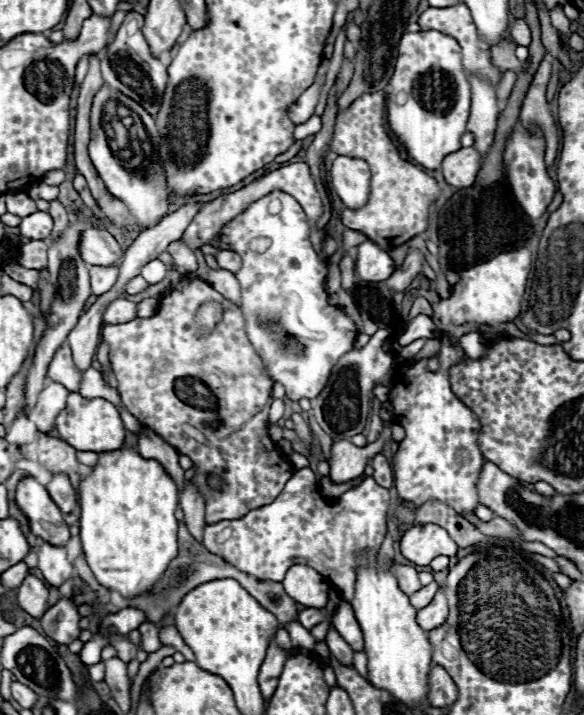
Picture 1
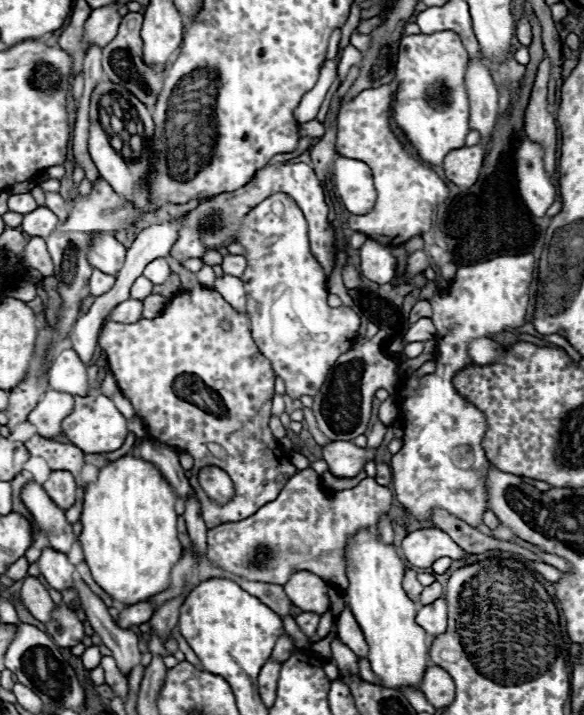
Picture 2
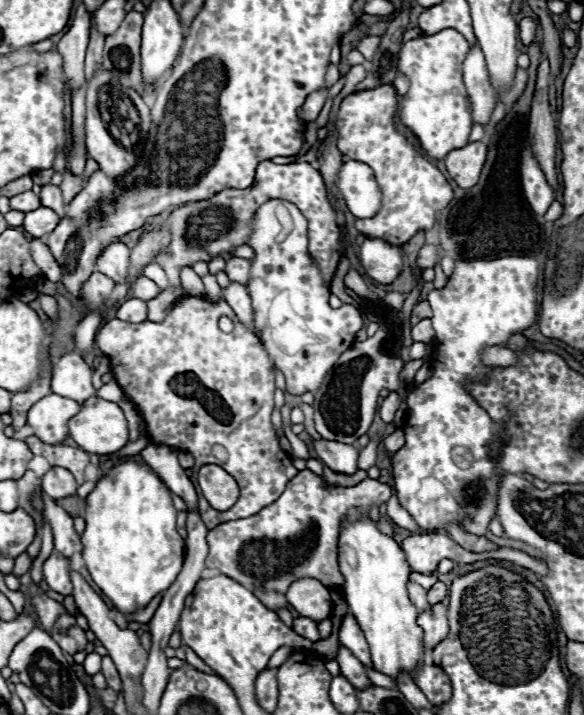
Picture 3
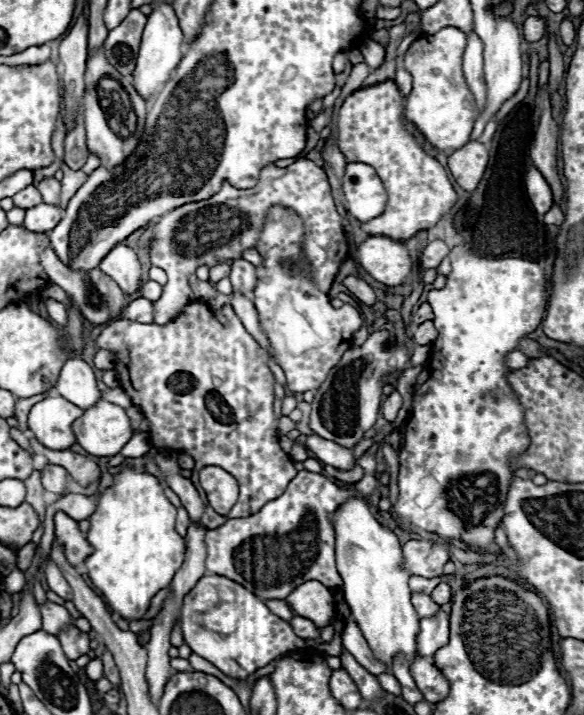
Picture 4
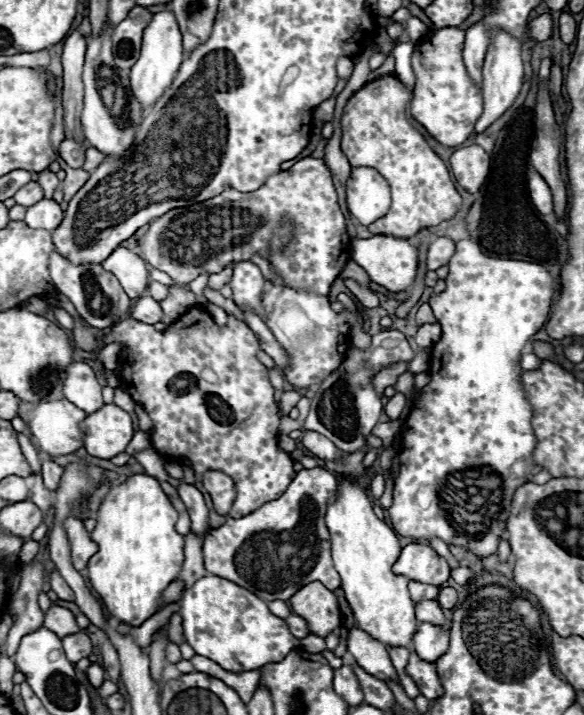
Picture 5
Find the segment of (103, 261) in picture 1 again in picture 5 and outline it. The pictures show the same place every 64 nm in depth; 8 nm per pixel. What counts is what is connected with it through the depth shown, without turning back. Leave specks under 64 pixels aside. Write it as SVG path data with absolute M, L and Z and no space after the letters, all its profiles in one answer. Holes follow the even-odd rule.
M118 246L102 262L102 268L108 268L108 272L112 272L120 280L122 288L130 298L140 298L148 292L150 272L146 268L146 262L132 250Z

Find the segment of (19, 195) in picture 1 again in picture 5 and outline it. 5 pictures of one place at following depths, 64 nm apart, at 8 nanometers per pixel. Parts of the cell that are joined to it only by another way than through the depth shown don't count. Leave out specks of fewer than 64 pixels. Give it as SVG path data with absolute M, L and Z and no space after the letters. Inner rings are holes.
M28 182L28 184L24 184L24 186L14 194L14 200L16 200L18 204L24 204L24 206L36 204L36 200L42 200L42 198L44 198L44 190L40 188L38 182Z

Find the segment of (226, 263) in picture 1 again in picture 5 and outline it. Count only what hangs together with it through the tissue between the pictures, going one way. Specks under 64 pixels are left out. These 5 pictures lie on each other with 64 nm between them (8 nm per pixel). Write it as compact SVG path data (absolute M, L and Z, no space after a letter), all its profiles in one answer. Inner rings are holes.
M250 260L234 264L234 276L230 280L232 300L236 304L240 304L242 308L252 310L260 318L266 316L266 310L262 306L264 284L266 284L266 280L256 264L252 264Z

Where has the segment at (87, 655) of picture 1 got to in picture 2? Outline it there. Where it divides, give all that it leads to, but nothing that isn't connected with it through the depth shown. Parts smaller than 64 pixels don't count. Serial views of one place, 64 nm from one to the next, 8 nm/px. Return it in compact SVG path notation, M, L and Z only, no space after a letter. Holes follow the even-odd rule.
M96 646L86 648L86 652L82 654L82 662L84 662L86 670L94 670L100 664L100 650Z

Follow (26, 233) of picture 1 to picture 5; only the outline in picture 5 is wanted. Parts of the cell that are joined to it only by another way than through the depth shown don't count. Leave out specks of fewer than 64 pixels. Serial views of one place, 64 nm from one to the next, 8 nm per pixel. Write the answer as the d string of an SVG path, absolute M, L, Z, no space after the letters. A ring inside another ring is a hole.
M40 200L34 206L28 206L26 212L26 224L30 228L44 228L44 230L56 230L60 222L64 220L64 210L54 200Z

